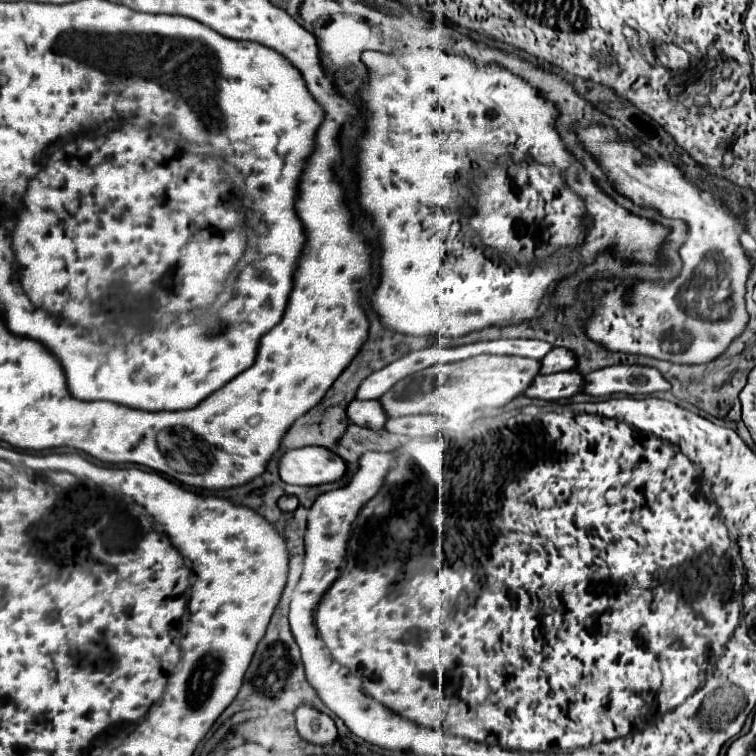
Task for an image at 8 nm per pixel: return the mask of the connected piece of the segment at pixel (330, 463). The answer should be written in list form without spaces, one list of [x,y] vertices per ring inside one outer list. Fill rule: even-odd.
[[[303,446],[287,450],[279,464],[279,476],[287,484],[317,486],[339,480],[347,470],[345,460],[321,446]]]

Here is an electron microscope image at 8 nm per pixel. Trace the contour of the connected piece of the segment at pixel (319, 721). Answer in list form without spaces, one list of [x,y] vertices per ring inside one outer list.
[[[301,706],[295,712],[297,732],[311,744],[333,744],[337,740],[335,722],[311,706]]]

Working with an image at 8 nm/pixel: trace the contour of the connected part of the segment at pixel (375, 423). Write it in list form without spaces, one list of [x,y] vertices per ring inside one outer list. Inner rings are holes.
[[[353,400],[347,408],[347,416],[353,424],[371,428],[371,430],[381,430],[389,416],[381,412],[381,402],[379,400]]]

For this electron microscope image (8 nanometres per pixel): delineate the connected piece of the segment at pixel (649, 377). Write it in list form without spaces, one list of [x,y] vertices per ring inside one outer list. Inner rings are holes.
[[[609,366],[585,376],[587,384],[585,394],[591,396],[611,396],[615,392],[635,396],[635,394],[653,394],[659,390],[671,390],[671,384],[661,376],[659,370],[651,366]]]

